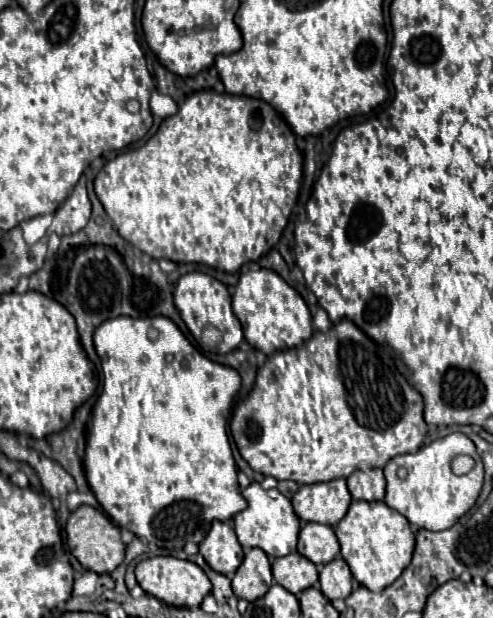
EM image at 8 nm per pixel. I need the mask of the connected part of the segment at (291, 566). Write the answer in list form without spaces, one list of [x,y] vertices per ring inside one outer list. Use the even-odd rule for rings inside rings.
[[[298,552],[276,558],[272,562],[272,574],[280,586],[284,586],[288,592],[292,592],[296,596],[300,596],[302,590],[306,590],[318,582],[316,566]]]

